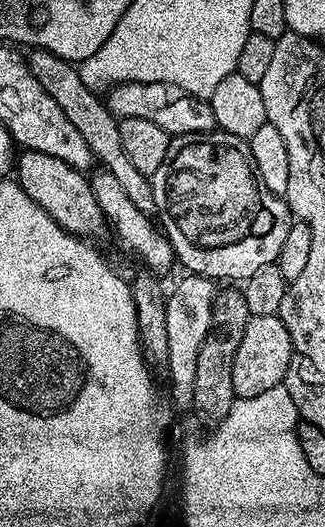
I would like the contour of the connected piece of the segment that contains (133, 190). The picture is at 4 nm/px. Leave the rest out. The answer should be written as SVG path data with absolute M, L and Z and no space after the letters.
M37 48L29 51L28 61L32 76L36 76L36 80L40 80L40 84L44 88L44 92L48 92L48 96L52 96L52 100L56 100L60 112L64 112L64 116L68 116L70 123L76 127L76 132L80 132L80 136L84 136L84 140L92 148L95 159L100 163L101 169L116 178L117 183L124 188L132 203L138 205L149 216L153 215L155 213L154 190L150 187L151 179L140 173L132 165L132 160L128 160L128 156L124 152L124 143L120 140L119 119L115 118L105 101L84 84L80 78L78 66L73 62L65 62L64 59L52 52Z

